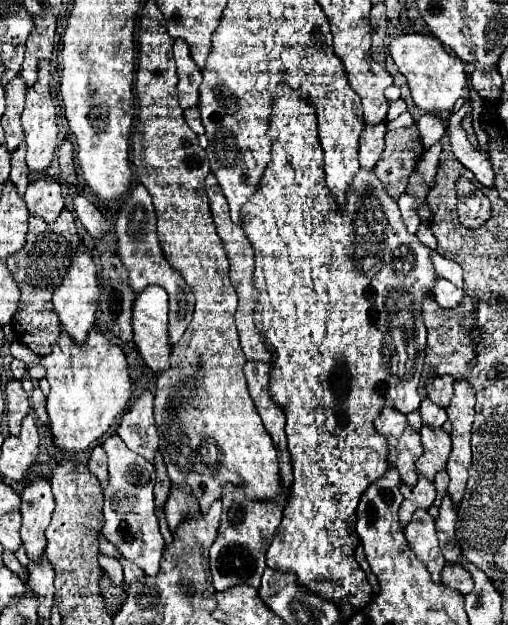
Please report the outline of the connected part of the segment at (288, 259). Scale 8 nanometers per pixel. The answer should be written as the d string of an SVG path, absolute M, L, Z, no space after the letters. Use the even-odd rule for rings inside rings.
M279 85L279 93L273 99L273 113L269 117L269 135L273 139L271 143L271 161L263 173L263 179L259 181L259 187L255 195L243 205L243 231L247 239L251 241L255 249L255 271L253 271L253 283L257 289L257 306L255 307L256 327L263 336L263 343L273 355L271 359L271 383L269 383L269 395L271 399L285 411L287 417L287 443L289 443L289 455L293 465L293 485L291 485L291 497L283 509L281 525L275 531L275 537L267 549L267 565L281 569L281 571L293 571L301 585L309 587L313 593L317 593L323 599L329 599L333 603L349 603L353 607L363 607L371 603L371 585L355 561L355 549L359 545L359 537L355 533L353 521L355 521L355 509L359 503L359 497L363 495L365 487L371 485L375 479L387 471L387 441L381 433L375 431L373 419L381 413L383 403L395 393L395 405L399 411L415 411L421 405L419 397L419 381L423 371L423 357L425 357L425 325L423 325L423 299L435 297L435 281L439 279L433 263L431 263L431 249L425 247L417 235L411 235L405 229L401 211L397 207L397 201L393 201L383 183L377 179L373 171L359 169L349 191L345 205L337 205L333 193L325 185L325 171L323 171L323 149L317 135L317 113L313 103L303 99L297 91L293 91L289 85Z

